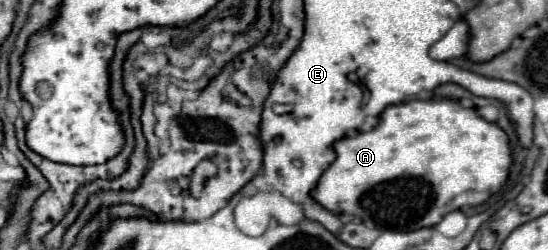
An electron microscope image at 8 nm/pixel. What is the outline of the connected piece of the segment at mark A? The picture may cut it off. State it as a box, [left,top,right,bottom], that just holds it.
[312,99,512,231]

